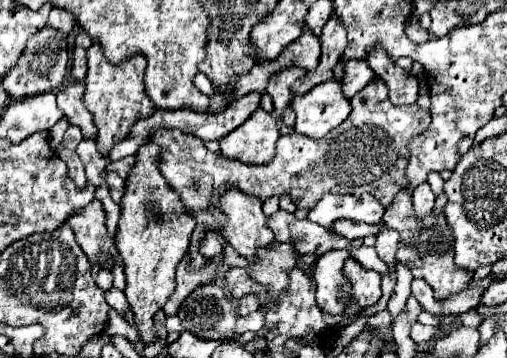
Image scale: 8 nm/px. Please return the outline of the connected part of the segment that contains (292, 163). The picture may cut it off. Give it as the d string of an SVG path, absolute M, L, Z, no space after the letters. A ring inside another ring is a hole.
M376 77L352 97L352 113L344 123L330 131L330 135L318 141L296 131L282 135L276 143L274 159L266 165L248 165L222 155L222 151L212 153L206 149L202 139L178 129L154 131L148 139L160 147L160 173L166 177L170 187L178 191L184 205L198 221L190 239L190 267L202 267L206 257L198 253L198 245L204 229L214 229L222 221L222 215L218 215L218 207L214 207L214 203L218 203L218 195L226 187L238 187L240 191L246 191L262 201L272 195L288 195L294 203L300 201L300 209L314 209L322 193L374 193L374 197L388 207L394 195L408 187L408 179L404 175L410 157L408 141L428 129L428 125L430 111L418 105L392 105L386 83ZM198 179L206 179L212 191L196 193Z

